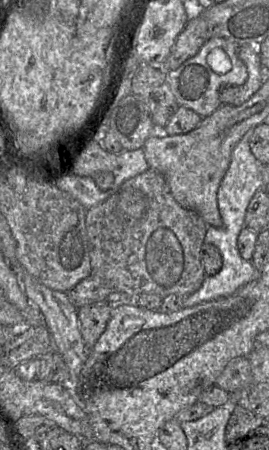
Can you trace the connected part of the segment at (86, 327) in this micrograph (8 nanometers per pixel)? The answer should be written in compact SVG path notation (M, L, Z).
M103 301L78 309L79 328L88 350L95 345L105 331L112 307L109 301Z

